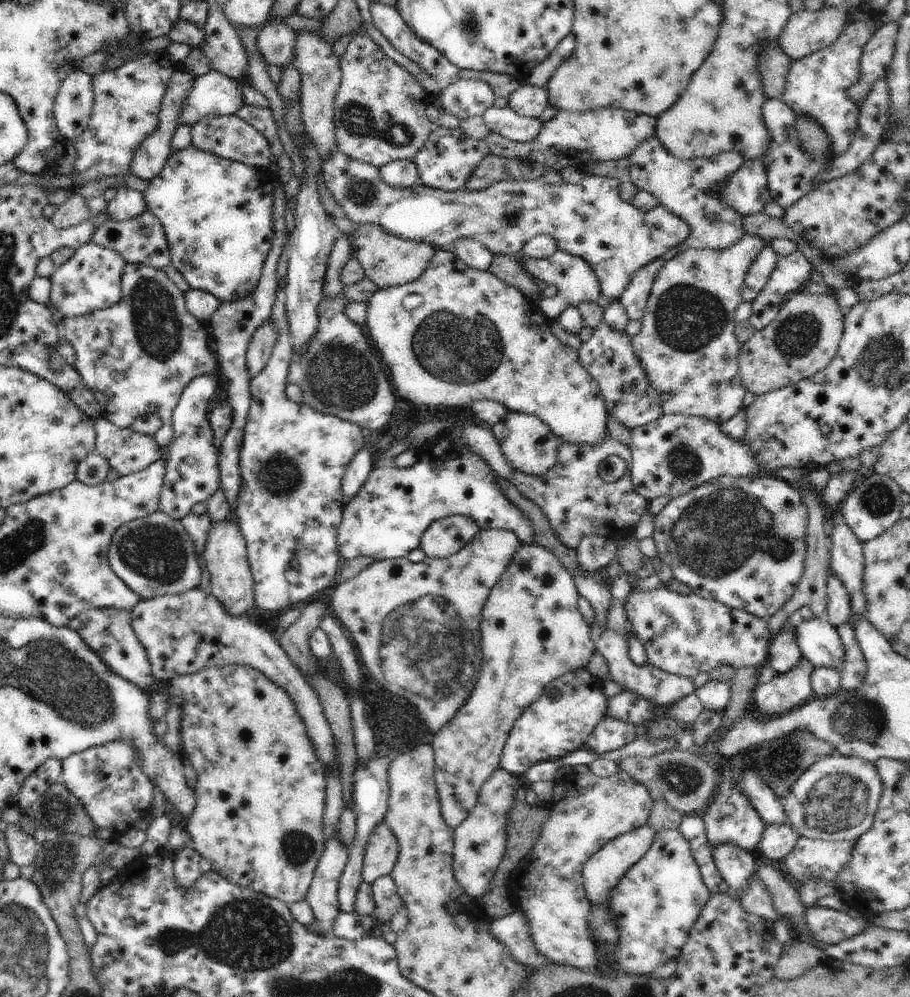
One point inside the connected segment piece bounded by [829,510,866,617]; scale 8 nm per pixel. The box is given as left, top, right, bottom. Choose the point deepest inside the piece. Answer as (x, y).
(847, 562)

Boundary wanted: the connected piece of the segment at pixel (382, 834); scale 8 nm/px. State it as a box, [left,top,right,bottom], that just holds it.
[363,822,399,885]

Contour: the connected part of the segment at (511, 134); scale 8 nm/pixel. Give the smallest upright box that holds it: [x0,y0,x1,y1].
[482,106,544,143]

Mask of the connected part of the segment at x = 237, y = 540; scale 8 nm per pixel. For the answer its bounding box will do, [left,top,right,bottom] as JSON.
[202,519,255,616]

